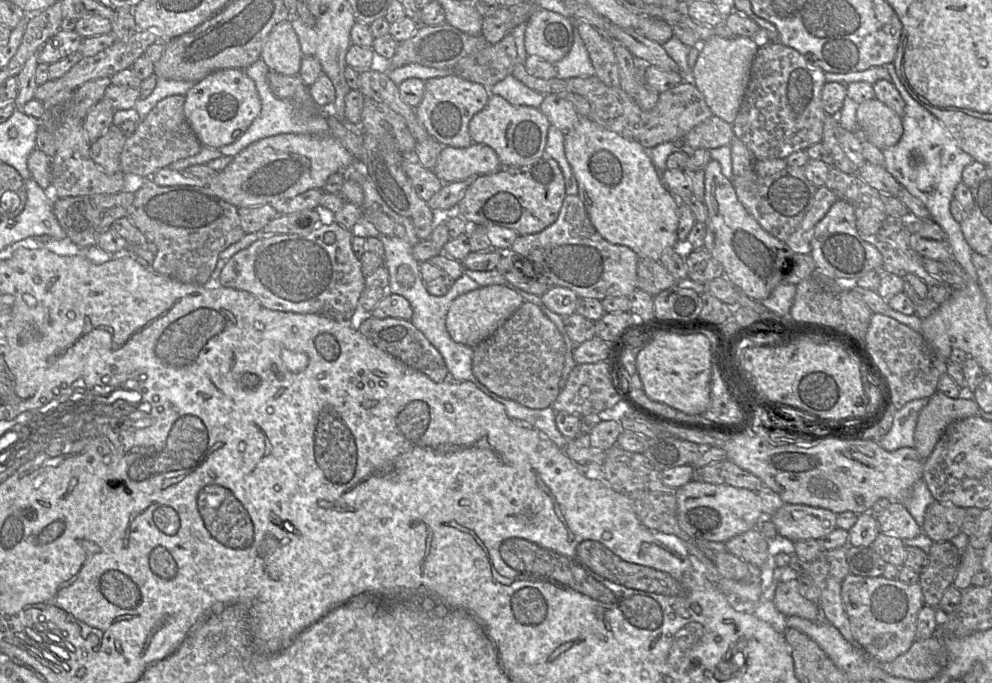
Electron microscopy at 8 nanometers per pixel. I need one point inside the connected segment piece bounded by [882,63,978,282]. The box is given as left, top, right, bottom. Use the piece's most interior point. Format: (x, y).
(932, 177)

